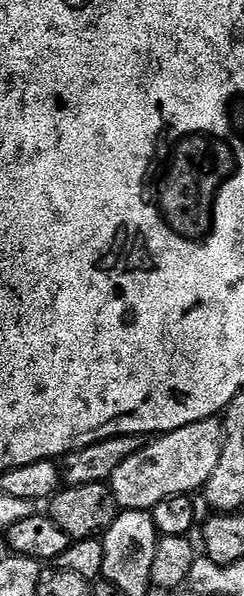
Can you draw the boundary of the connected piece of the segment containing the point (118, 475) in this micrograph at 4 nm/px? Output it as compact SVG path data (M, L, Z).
M219 418L203 419L182 429L165 431L145 442L144 448L114 469L110 486L117 508L151 512L158 501L175 495L192 495L207 487L224 448L224 424Z

